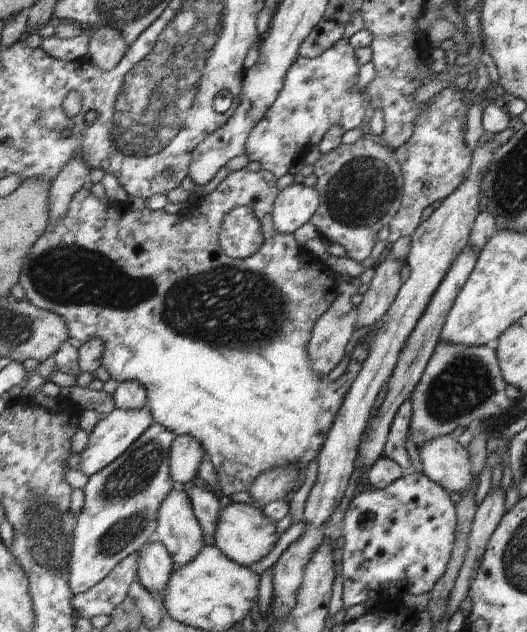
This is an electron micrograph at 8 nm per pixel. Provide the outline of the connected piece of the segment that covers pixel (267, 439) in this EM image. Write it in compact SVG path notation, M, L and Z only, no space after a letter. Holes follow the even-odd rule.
M246 168L234 171L222 180L213 192L196 199L190 212L183 213L182 216L169 214L163 210L151 211L146 208L132 211L130 203L102 202L88 188L82 188L74 194L65 219L54 227L48 226L34 246L31 246L19 274L19 283L27 294L26 300L36 308L59 314L66 321L71 342L78 345L94 337L103 340L105 349L101 366L106 368L110 378L116 382L133 380L142 384L147 392L148 408L156 423L170 429L175 435L193 436L198 440L215 468L220 488L227 496L234 492L249 492L257 476L270 469L295 465L301 475L307 472L310 462L319 455L333 420L345 401L345 394L353 383L348 380L348 372L352 374L352 380L354 380L356 372L360 370L360 366L363 366L362 356L366 356L366 348L360 348L360 360L352 360L352 364L342 362L338 364L338 368L333 368L330 373L322 376L313 371L307 355L307 344L316 321L326 312L327 308L330 308L337 297L337 281L330 263L314 258L300 247L293 234L279 233L273 225L271 215L273 202L280 191L277 187L277 179L271 172L264 169L258 172ZM241 206L250 208L257 216L261 224L263 241L258 252L246 258L233 259L220 246L218 235L224 217L232 209Z

